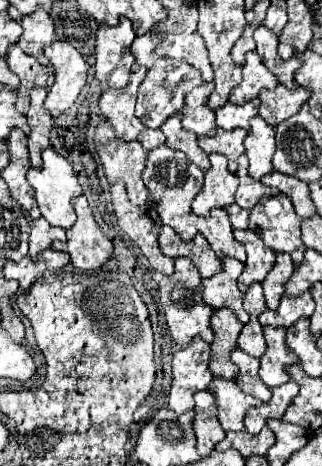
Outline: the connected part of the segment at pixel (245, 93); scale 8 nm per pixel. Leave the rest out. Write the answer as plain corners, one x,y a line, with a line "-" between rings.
246,53
246,67
244,67
244,79
238,87
232,89
230,93
230,103
244,103
250,101
254,97
258,97
258,93
262,89
274,89
278,85
278,81
274,79
274,75
264,67
262,59
258,59
258,53

